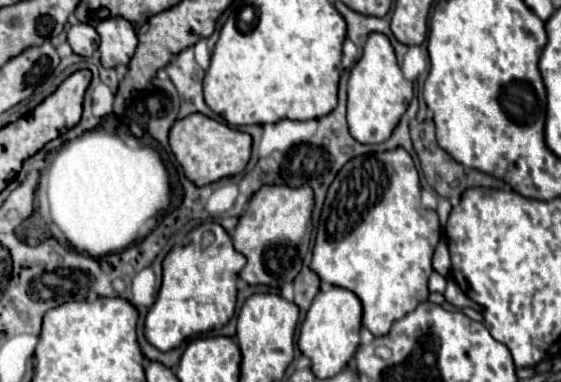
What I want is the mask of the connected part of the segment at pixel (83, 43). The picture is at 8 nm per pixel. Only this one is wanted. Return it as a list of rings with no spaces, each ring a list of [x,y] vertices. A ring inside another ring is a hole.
[[[74,24],[70,30],[68,30],[68,42],[72,46],[72,50],[80,56],[92,56],[94,50],[98,48],[98,32],[90,26],[90,24]]]

